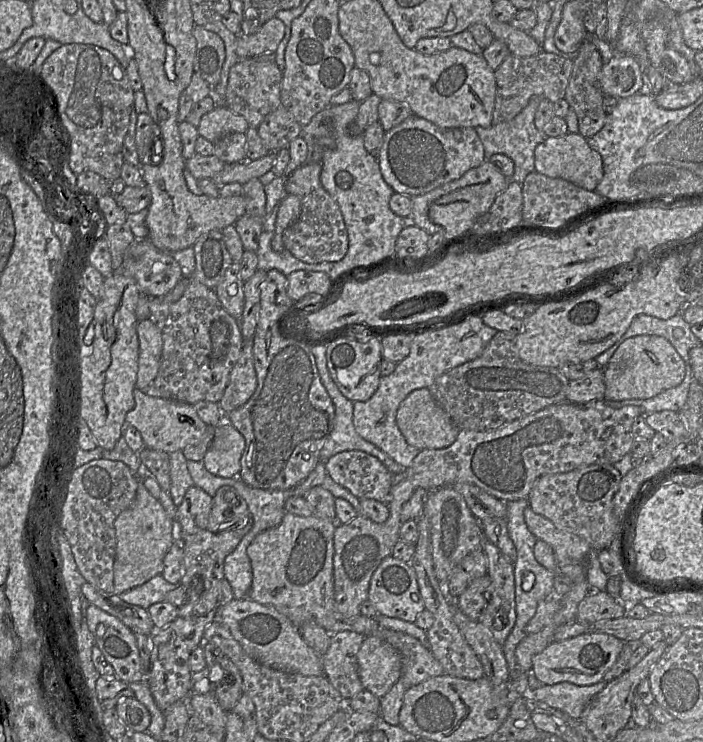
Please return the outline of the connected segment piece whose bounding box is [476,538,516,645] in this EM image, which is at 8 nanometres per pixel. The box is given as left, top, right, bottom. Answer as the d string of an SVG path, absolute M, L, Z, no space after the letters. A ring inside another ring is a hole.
M485 538L483 552L487 557L487 575L491 579L491 585L485 592L487 604L476 621L488 628L495 640L503 645L516 622L514 563Z

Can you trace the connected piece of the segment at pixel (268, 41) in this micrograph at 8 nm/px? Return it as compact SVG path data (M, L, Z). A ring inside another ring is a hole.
M278 18L266 22L256 33L238 35L236 53L240 59L275 53L285 35L285 25Z

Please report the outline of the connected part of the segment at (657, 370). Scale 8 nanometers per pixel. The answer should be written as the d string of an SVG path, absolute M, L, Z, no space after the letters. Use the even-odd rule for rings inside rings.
M640 335L624 341L603 368L606 401L646 400L681 384L685 363L671 343L661 336Z

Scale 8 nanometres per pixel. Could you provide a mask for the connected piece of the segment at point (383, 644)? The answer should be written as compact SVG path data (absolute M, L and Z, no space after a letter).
M377 634L365 636L357 653L357 663L363 687L378 698L402 676L400 653Z

